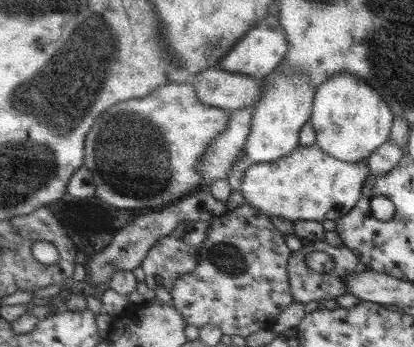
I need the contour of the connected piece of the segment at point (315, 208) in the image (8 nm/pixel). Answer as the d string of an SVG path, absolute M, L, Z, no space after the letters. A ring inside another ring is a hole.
M317 143L309 146L299 146L287 157L277 161L251 164L243 178L241 178L240 192L246 203L251 203L257 211L271 217L283 217L289 221L327 221L331 219L336 222L344 218L360 202L364 194L365 182L371 175L369 165L363 161L349 163L337 159L328 152L323 151Z

